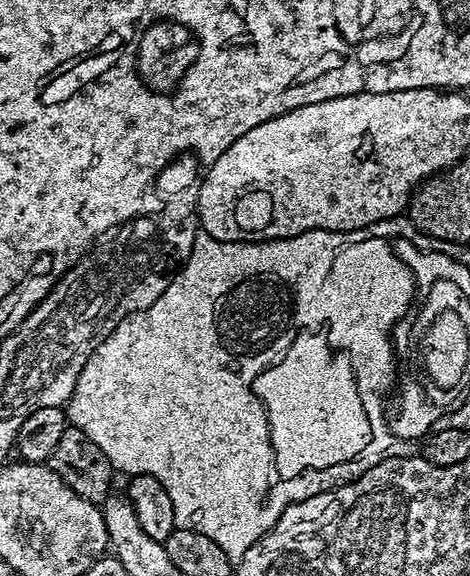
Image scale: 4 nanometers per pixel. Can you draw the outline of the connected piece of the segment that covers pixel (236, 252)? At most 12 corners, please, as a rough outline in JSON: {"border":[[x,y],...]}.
{"border":[[404,214],[226,243],[97,345],[65,404],[176,528],[239,560],[279,520],[215,417],[254,397],[338,247]]}

